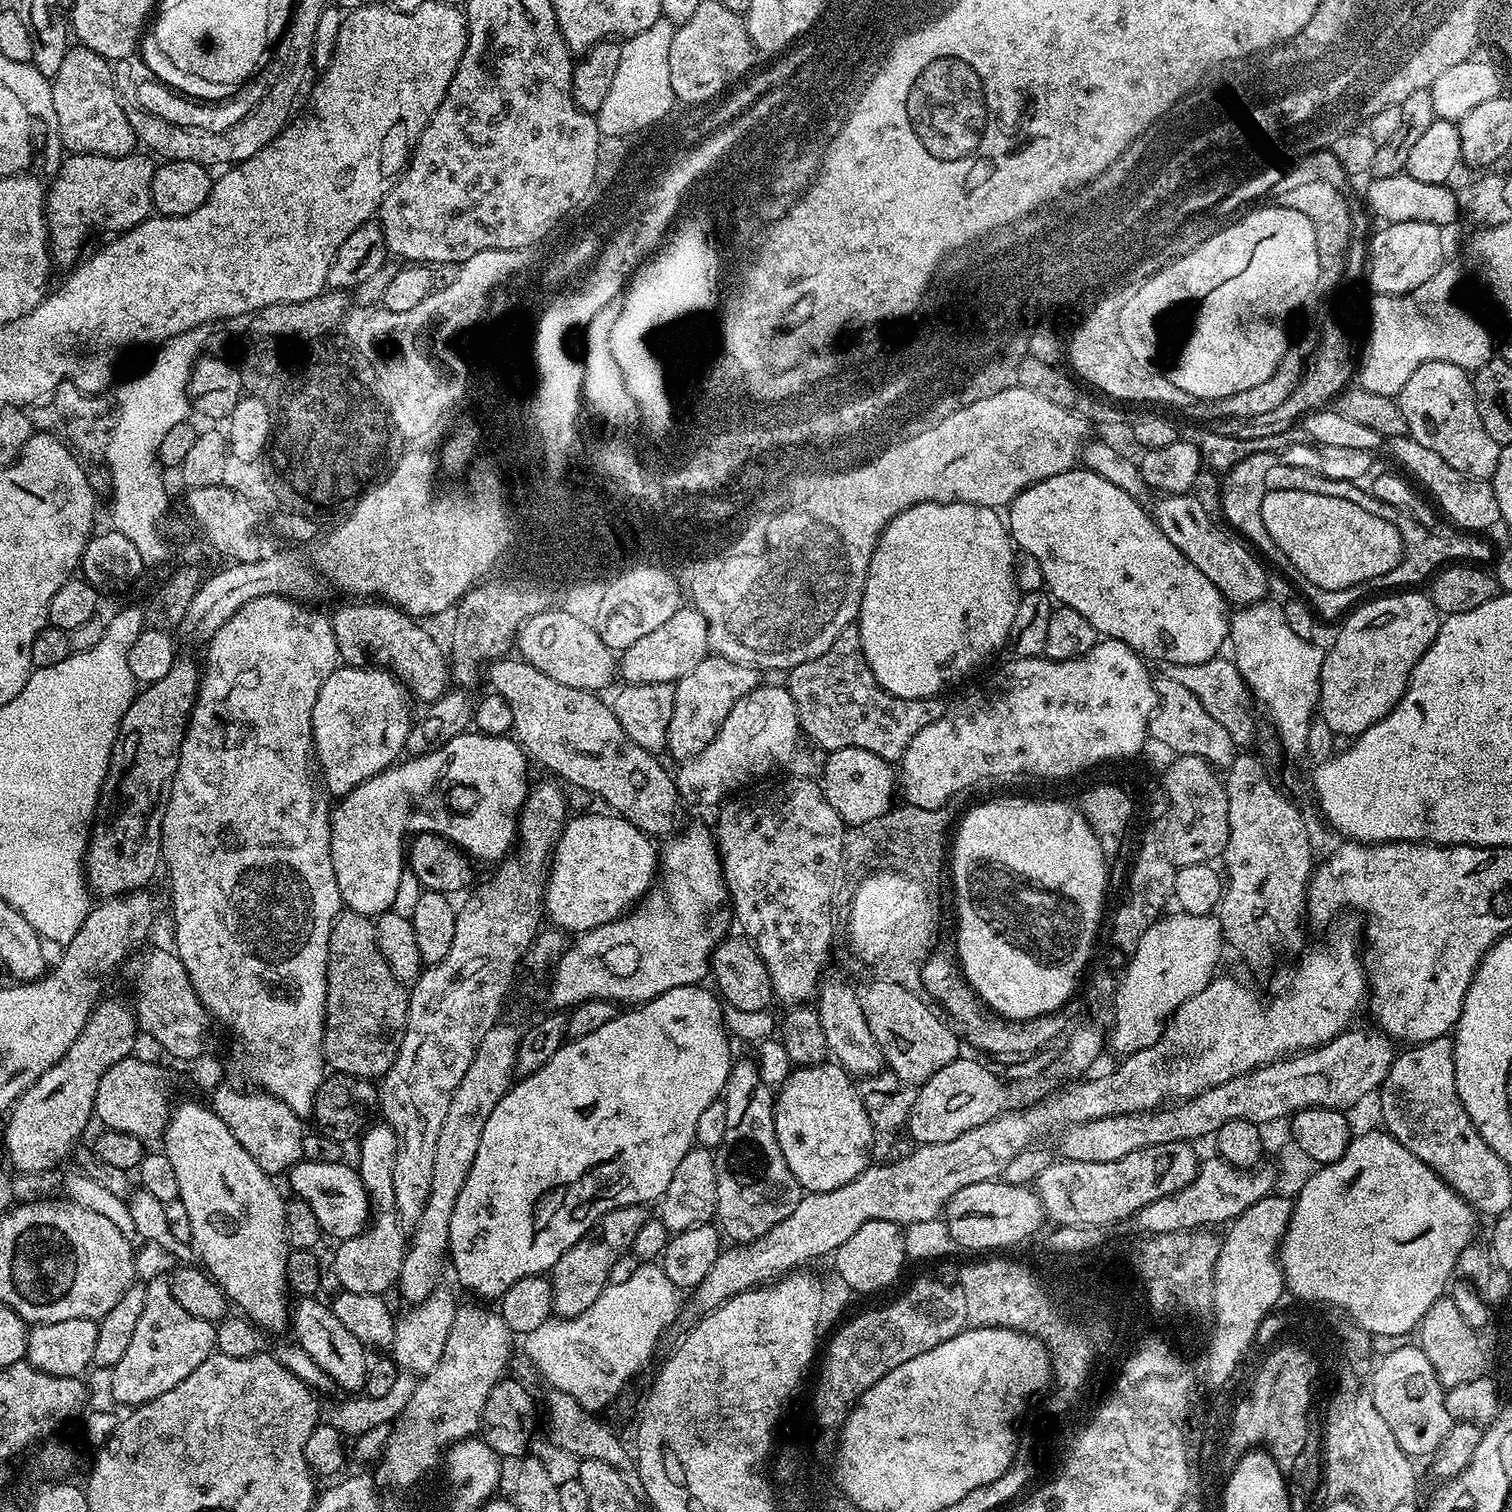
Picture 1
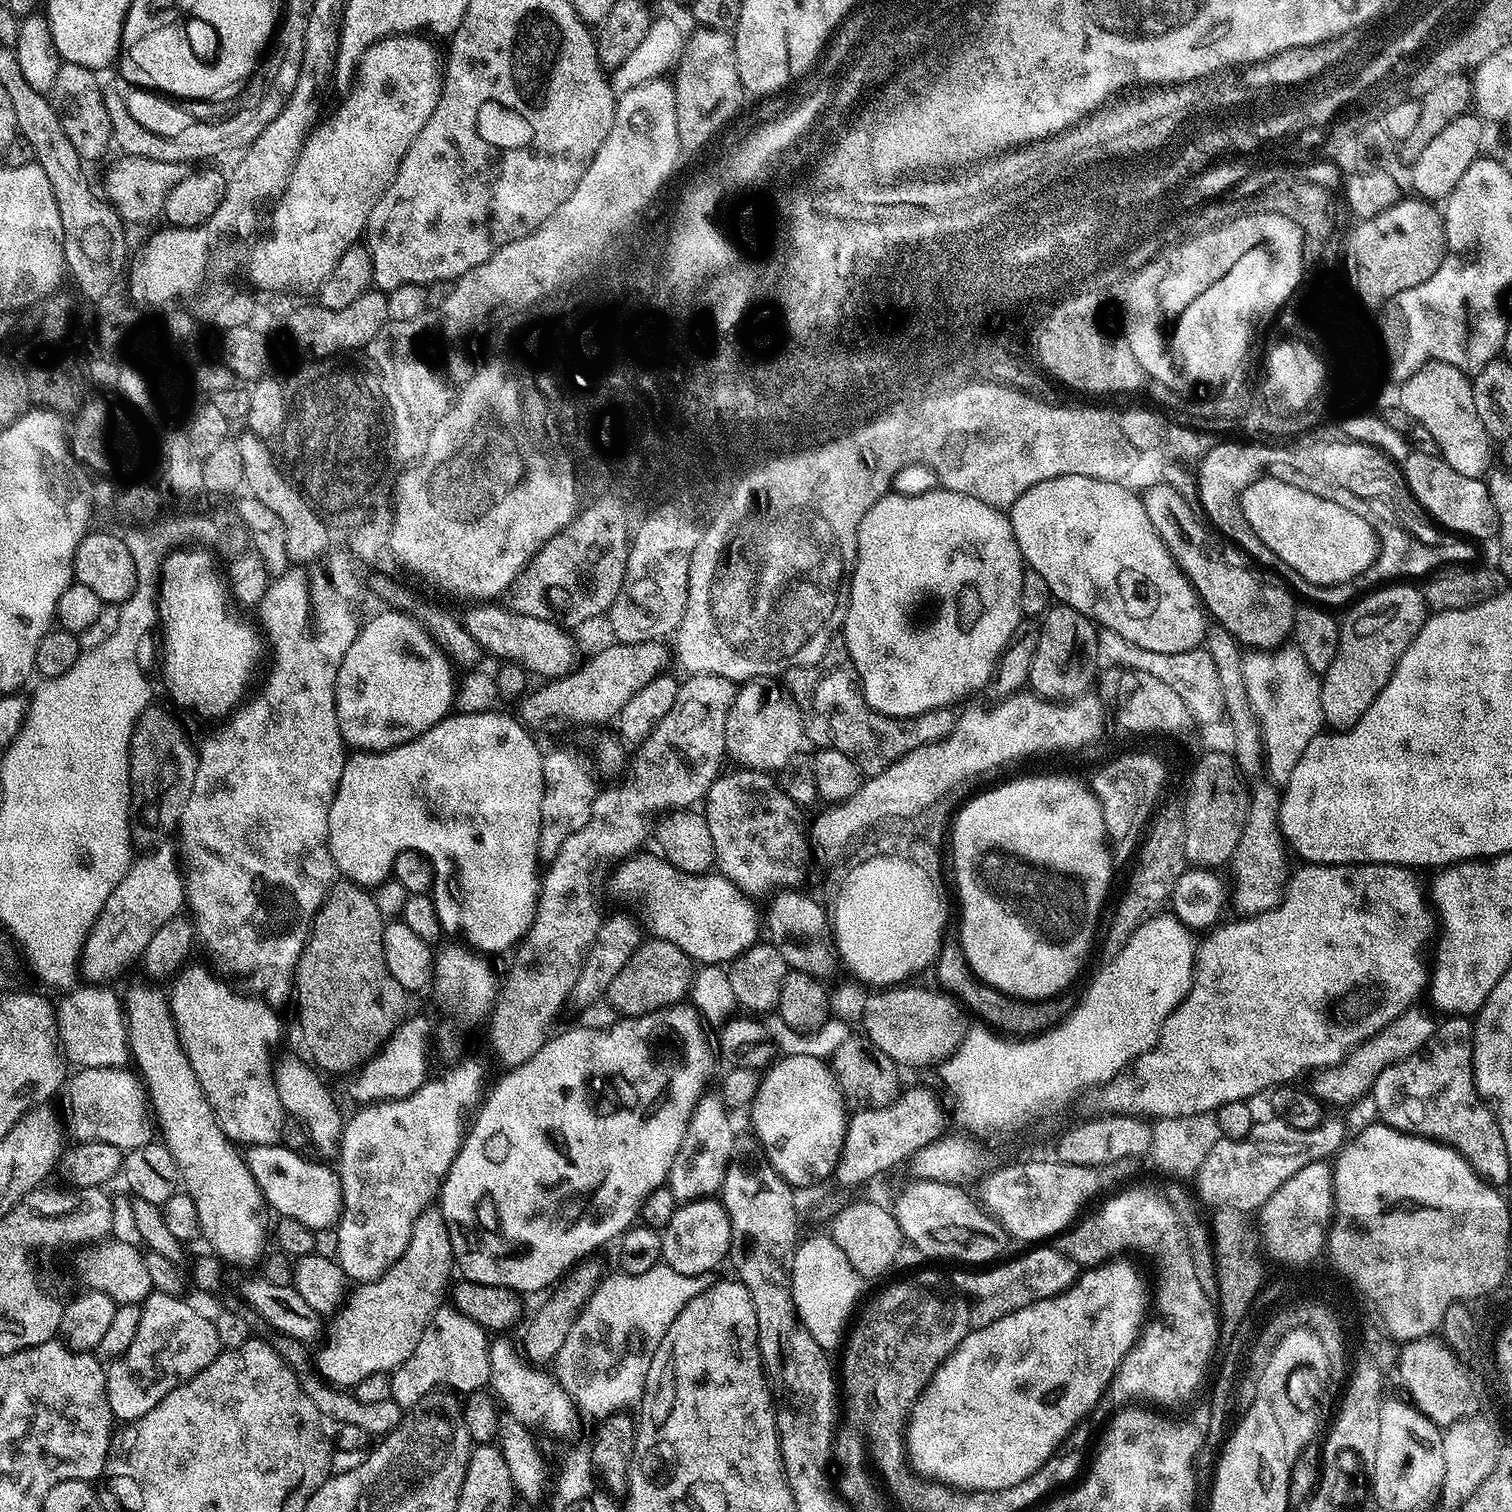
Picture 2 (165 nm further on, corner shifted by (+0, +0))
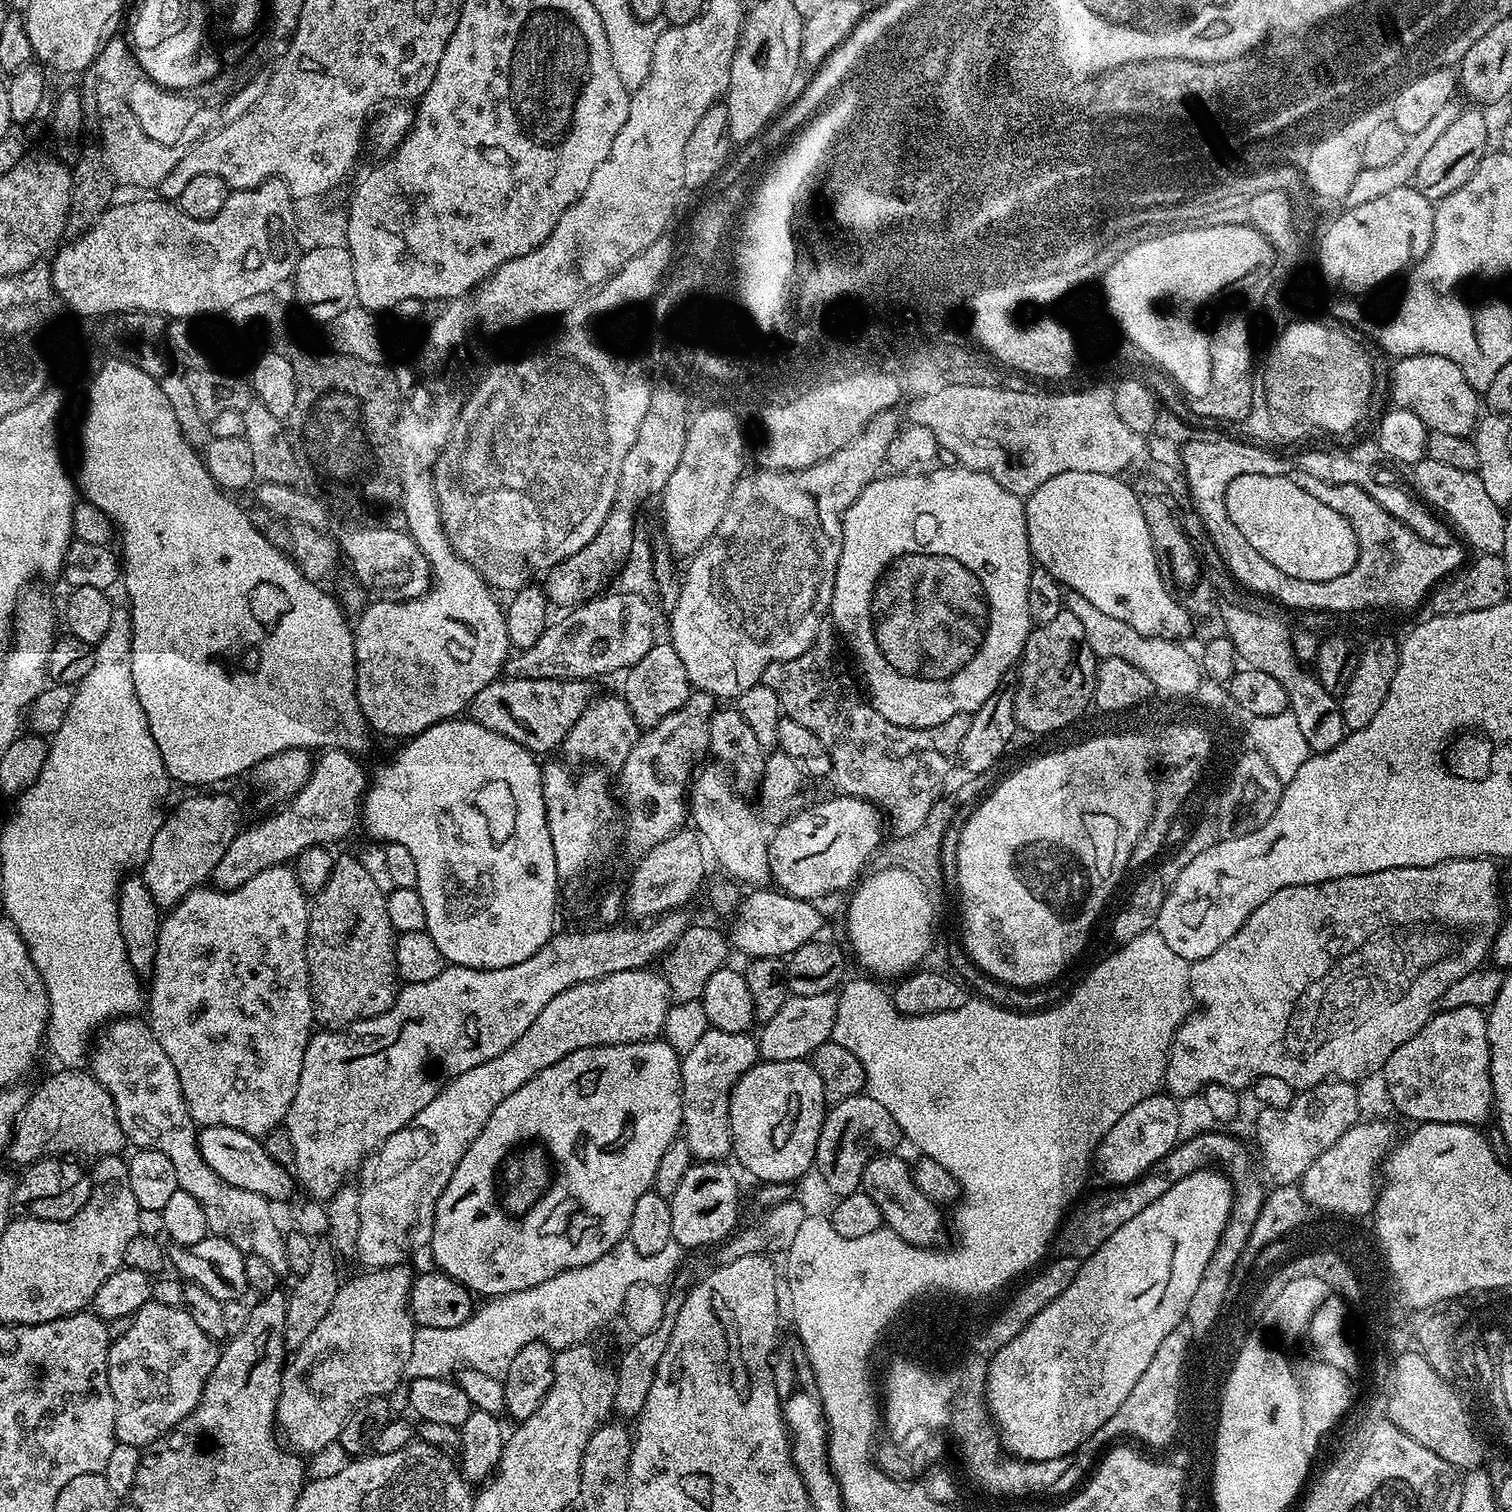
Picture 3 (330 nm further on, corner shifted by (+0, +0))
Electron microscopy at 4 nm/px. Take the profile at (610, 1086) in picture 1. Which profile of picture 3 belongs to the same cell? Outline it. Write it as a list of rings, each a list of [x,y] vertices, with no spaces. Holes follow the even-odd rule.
[[[664,1038],[632,1040],[628,1044],[599,1044],[566,1054],[566,1058],[554,1062],[554,1066],[546,1066],[546,1070],[514,1090],[514,1094],[506,1097],[494,1110],[494,1114],[490,1114],[486,1126],[478,1138],[474,1138],[466,1154],[462,1154],[462,1162],[458,1162],[450,1182],[446,1182],[446,1190],[442,1190],[438,1198],[430,1245],[432,1260],[436,1263],[433,1265],[460,1284],[465,1284],[468,1291],[477,1297],[491,1298],[533,1288],[554,1278],[559,1272],[586,1266],[594,1262],[594,1258],[602,1258],[602,1254],[606,1254],[619,1240],[625,1239],[630,1218],[634,1214],[634,1205],[638,1203],[638,1198],[642,1198],[642,1194],[652,1188],[654,1170],[658,1170],[662,1154],[666,1154],[666,1150],[682,1132],[681,1059],[681,1054]]]

